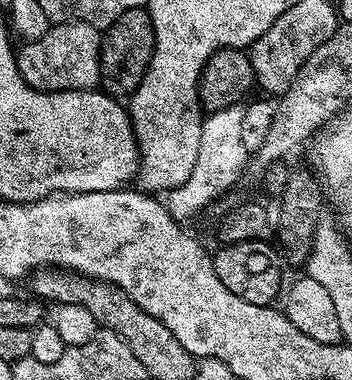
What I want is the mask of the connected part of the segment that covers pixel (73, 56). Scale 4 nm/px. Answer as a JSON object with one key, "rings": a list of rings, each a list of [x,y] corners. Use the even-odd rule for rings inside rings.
{"rings":[[[70,20],[66,24],[54,24],[44,34],[44,38],[27,40],[17,49],[18,69],[32,86],[41,92],[89,92],[97,89],[100,84],[100,46],[102,45],[102,32],[90,24],[79,20]]]}

